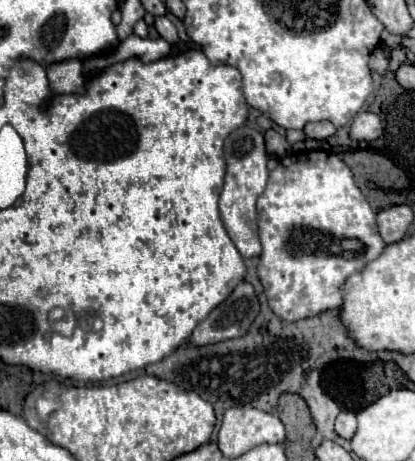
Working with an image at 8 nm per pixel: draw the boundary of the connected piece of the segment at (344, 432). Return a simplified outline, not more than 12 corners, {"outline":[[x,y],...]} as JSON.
{"outline":[[340,412],[334,426],[350,440],[356,432],[356,414]]}

